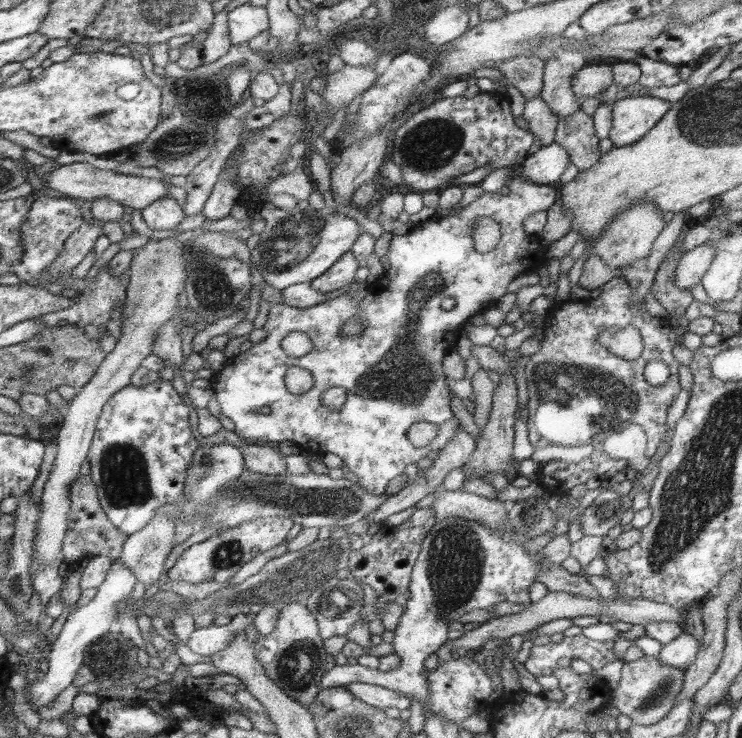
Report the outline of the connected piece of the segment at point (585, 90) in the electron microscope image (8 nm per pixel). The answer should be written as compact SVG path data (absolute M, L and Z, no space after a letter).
M605 62L588 64L577 73L572 81L576 97L595 97L604 93L614 83L614 69Z

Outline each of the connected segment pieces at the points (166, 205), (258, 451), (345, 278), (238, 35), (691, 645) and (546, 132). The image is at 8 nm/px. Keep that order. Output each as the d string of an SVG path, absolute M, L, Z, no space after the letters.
M162 197L141 210L142 218L152 230L174 230L186 217L183 206L171 197Z
M265 443L244 444L240 447L246 459L246 468L252 472L265 475L288 473L284 461L284 450L276 445Z
M352 252L343 254L326 273L310 282L311 287L318 292L326 293L338 290L355 280L354 276L358 267L358 259Z
M245 3L228 13L228 36L230 44L248 43L260 32L269 29L269 16L265 6Z
M684 629L679 638L663 646L658 659L664 665L685 672L694 663L700 647L701 643L695 639L695 636Z
M542 94L526 102L522 117L528 123L528 130L535 135L535 140L539 140L542 147L555 142L559 120L542 99Z

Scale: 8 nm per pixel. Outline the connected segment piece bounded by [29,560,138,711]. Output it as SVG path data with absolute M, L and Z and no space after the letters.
M116 560L111 564L110 571L104 579L104 583L98 587L94 599L83 607L70 613L67 621L63 624L59 636L54 640L52 648L49 648L48 657L44 660L45 676L42 680L31 682L30 701L31 708L37 711L41 706L48 706L54 702L58 695L68 688L75 680L79 670L84 664L84 654L87 650L103 636L104 633L111 632L116 627L116 614L120 602L126 598L131 598L133 588L138 582L136 574L131 567L124 567L124 563Z

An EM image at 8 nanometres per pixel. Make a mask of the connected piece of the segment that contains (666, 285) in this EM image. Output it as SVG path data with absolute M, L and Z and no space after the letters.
M696 222L687 223L677 243L668 251L668 254L661 262L660 268L655 274L653 285L650 288L656 300L670 313L670 317L672 317L668 321L670 327L678 326L679 322L677 318L683 317L685 310L690 308L696 301L691 293L691 289L680 288L675 278L679 258L684 254L684 252L681 252L681 242L684 240L684 232L691 226L696 226Z

